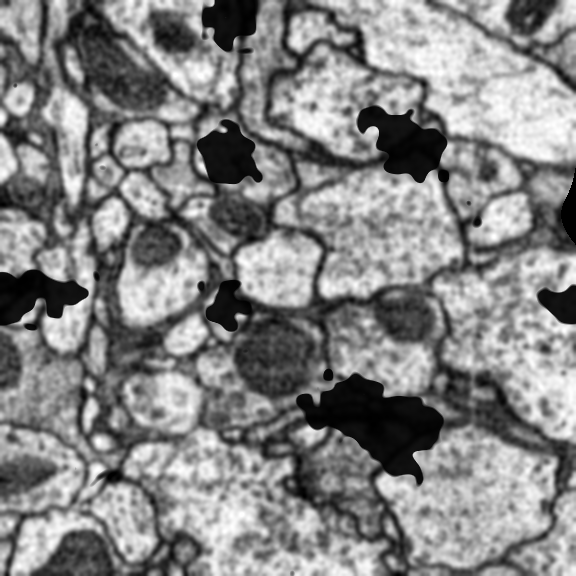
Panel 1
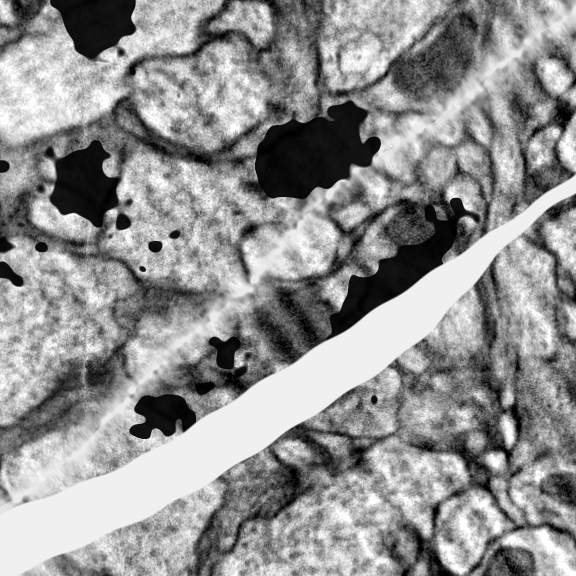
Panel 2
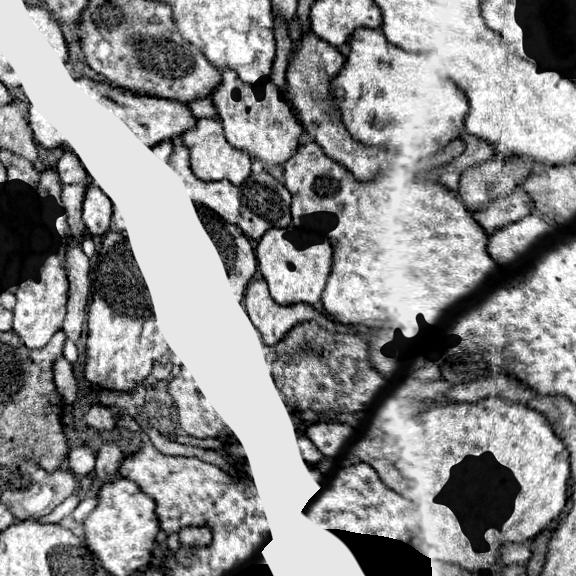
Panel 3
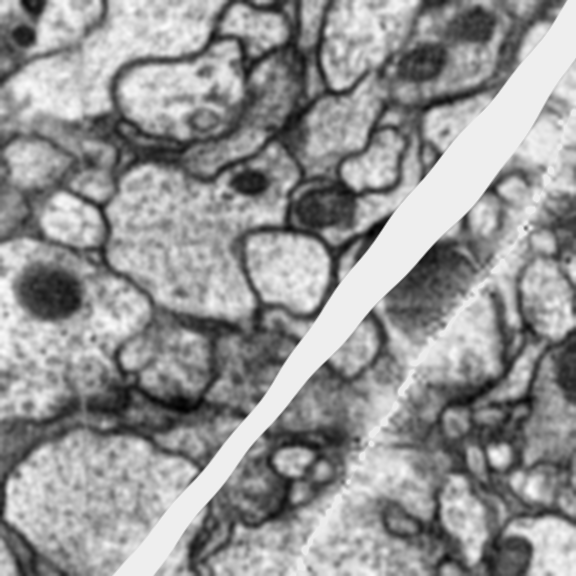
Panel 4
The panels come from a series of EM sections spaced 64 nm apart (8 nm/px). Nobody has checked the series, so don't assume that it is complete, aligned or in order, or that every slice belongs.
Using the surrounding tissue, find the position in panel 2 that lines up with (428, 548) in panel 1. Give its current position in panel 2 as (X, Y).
(168, 564)

